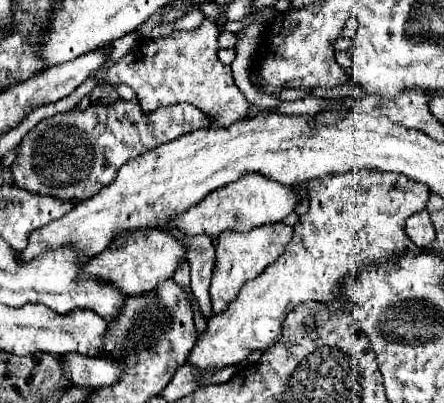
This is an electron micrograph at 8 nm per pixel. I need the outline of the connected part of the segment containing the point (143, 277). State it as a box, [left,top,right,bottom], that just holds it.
[79,231,185,295]

